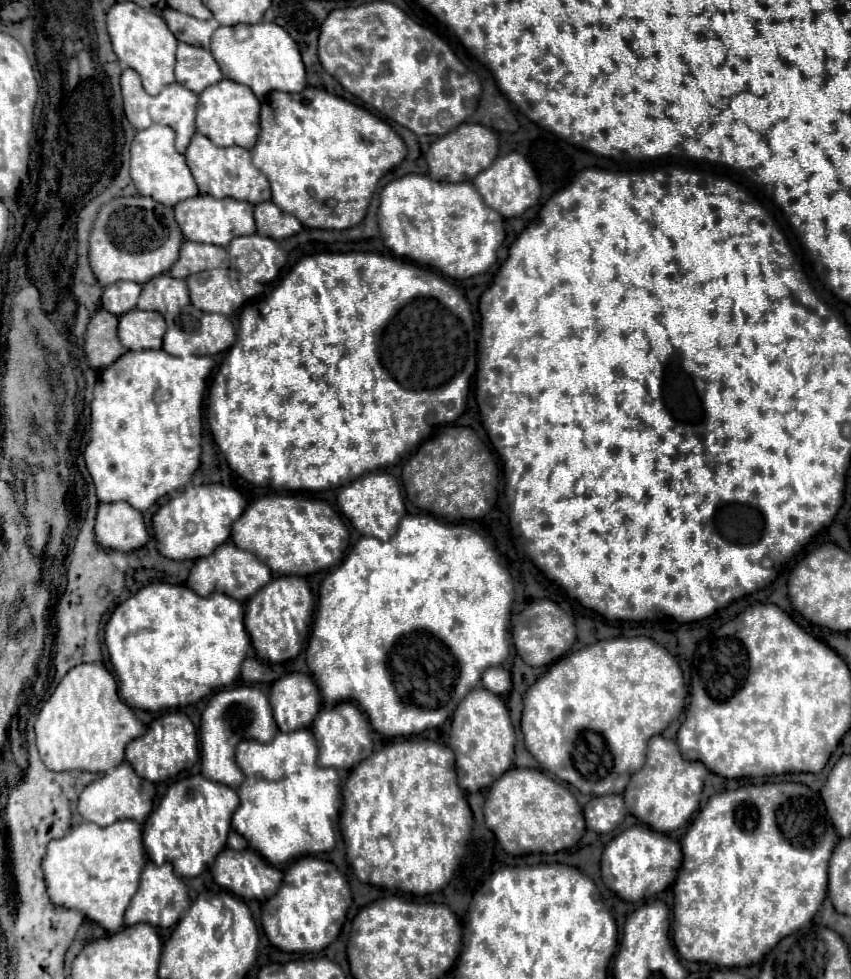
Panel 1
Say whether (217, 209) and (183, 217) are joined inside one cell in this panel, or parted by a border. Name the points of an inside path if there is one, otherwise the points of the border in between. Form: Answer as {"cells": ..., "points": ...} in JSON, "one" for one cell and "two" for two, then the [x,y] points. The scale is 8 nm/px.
{"cells":"one","points":[[216,206],[184,207]]}

